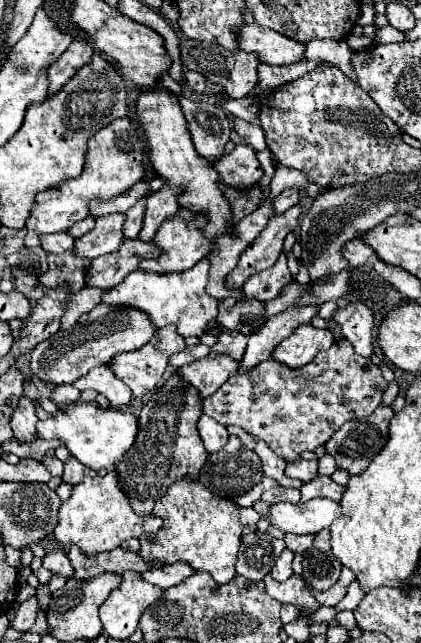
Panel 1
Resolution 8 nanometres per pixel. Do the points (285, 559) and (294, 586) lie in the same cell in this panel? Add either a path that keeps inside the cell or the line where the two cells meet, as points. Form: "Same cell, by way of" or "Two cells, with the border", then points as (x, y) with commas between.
Two cells, with the border (269, 575), (278, 582), (285, 582), (293, 573)

